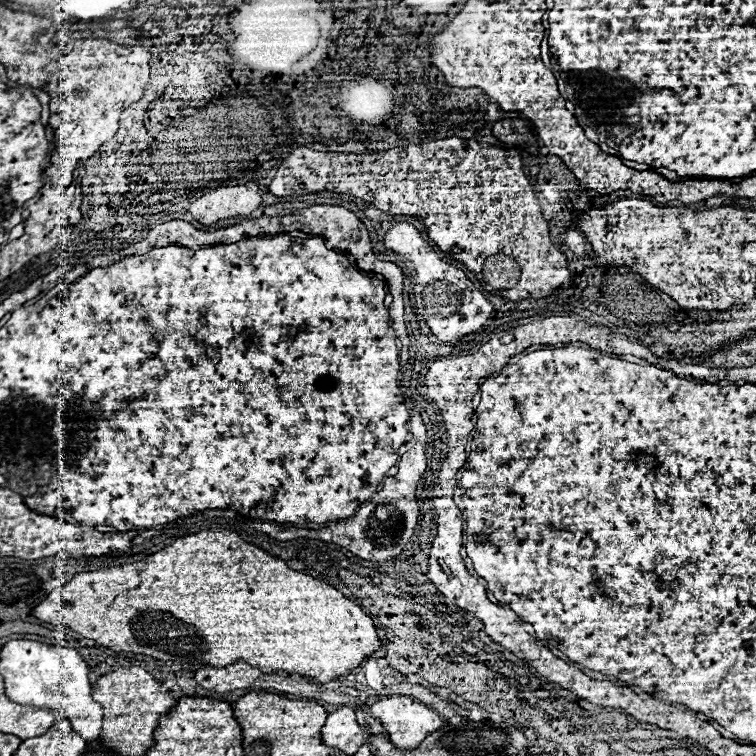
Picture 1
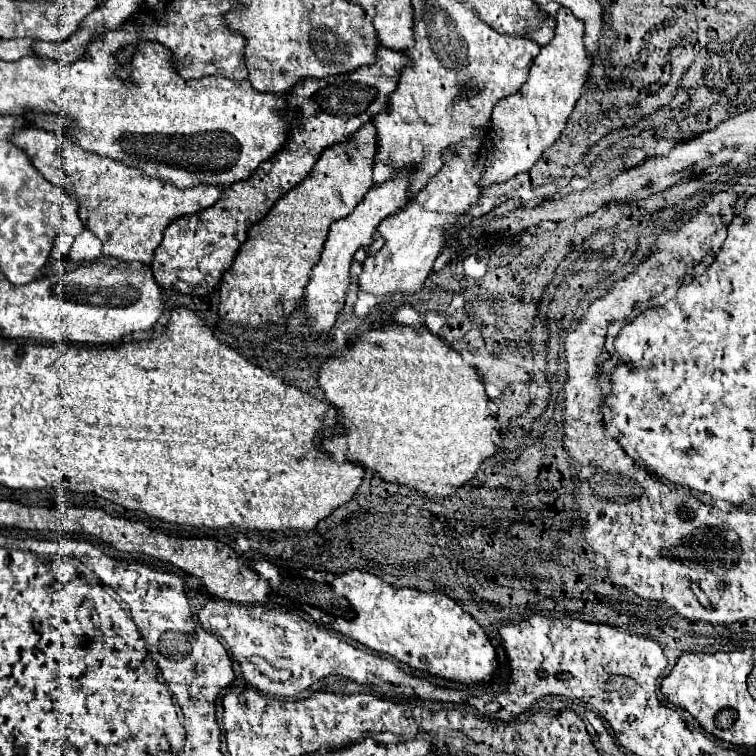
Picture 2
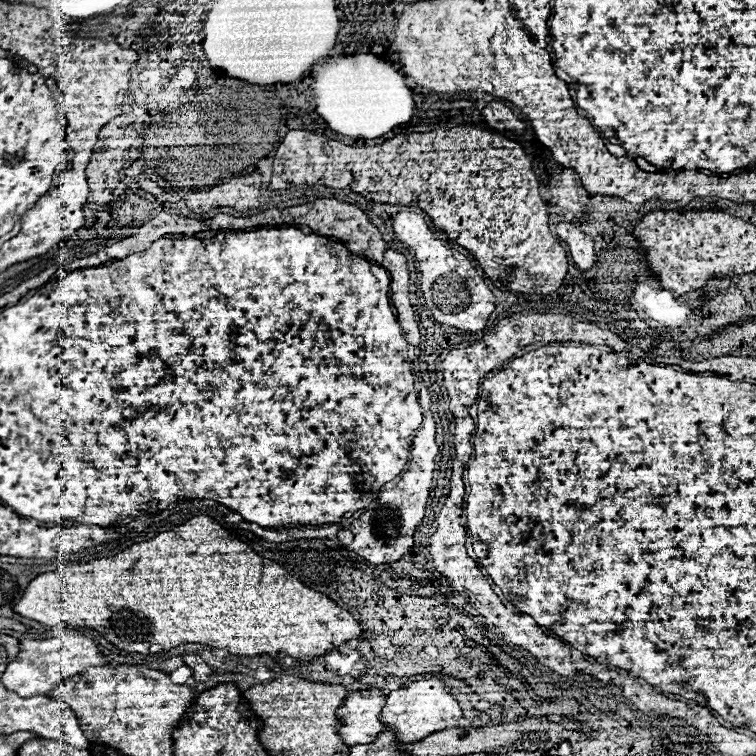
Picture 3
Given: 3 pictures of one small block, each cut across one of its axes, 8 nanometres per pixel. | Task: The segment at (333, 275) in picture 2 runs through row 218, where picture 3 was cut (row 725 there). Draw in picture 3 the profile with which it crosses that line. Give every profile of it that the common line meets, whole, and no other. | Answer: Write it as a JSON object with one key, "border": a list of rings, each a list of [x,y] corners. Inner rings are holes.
{"border":[[[360,690],[346,696],[338,708],[338,734],[346,746],[368,744],[378,732],[384,730],[378,720],[382,704],[386,704],[384,700],[384,690]]]}

